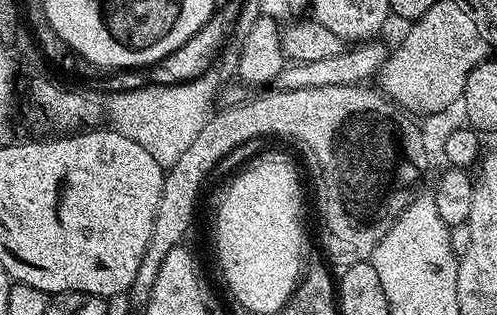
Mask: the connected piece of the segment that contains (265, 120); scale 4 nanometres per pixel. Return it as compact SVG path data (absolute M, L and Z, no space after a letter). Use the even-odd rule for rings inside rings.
M366 84L362 85L342 85L341 87L305 87L304 89L280 89L276 88L275 93L267 93L271 91L263 91L260 97L252 96L250 99L242 101L240 105L229 105L220 108L220 113L212 112L204 123L203 128L198 132L197 139L194 140L186 152L182 153L181 159L177 160L172 167L166 170L163 178L163 186L161 187L161 199L157 199L157 215L153 223L153 235L149 235L149 247L145 247L145 255L141 259L141 267L137 267L137 279L131 285L130 292L136 293L140 299L146 299L151 296L151 288L157 279L157 271L161 271L161 262L165 259L165 255L169 255L169 251L184 242L183 236L187 233L187 228L191 225L191 220L195 217L195 204L199 201L199 188L203 185L203 180L211 173L211 168L218 161L223 161L230 155L234 149L239 149L242 145L247 145L250 141L255 141L258 137L288 137L291 141L299 144L301 152L307 156L307 169L312 173L311 181L315 184L315 209L319 212L319 221L323 224L323 229L327 234L323 237L323 249L327 252L326 260L332 266L346 267L353 263L361 263L362 261L370 261L371 253L377 247L377 243L381 243L381 239L385 239L385 235L393 227L395 220L406 211L407 206L413 200L415 188L419 185L419 180L423 177L423 172L427 169L427 145L423 142L423 133L415 126L416 118L408 113L406 109L402 109L400 105L390 101L384 93L380 93L378 88L369 88Z

